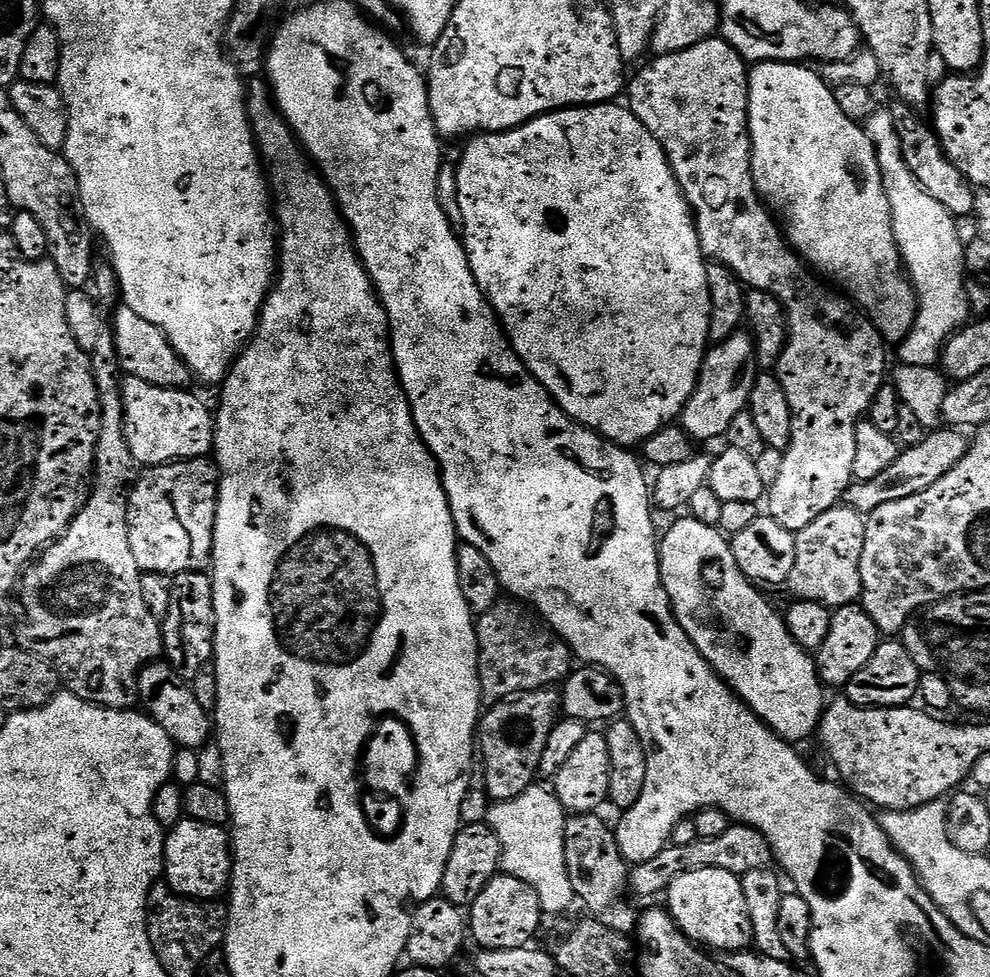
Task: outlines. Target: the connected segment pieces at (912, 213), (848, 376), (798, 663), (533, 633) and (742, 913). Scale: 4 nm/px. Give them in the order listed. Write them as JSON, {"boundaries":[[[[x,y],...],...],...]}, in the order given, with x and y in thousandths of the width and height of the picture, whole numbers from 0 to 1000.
{"boundaries":[[[[886,113],[875,125],[875,134],[885,151],[895,203],[899,207],[903,244],[927,308],[923,334],[908,353],[908,367],[919,375],[939,376],[951,367],[952,357],[959,347],[980,328],[978,299],[974,296],[976,250],[973,245],[970,247],[967,222],[961,221],[956,211],[943,207],[943,203],[931,194],[927,182],[919,178],[919,170],[915,170],[915,162],[911,162],[911,145],[907,145],[907,133],[903,133],[903,121],[899,116]]],[[[720,39],[705,43],[705,47],[697,47],[697,51],[663,57],[660,62],[639,82],[637,79],[632,90],[632,106],[651,126],[653,133],[661,137],[675,159],[683,185],[699,214],[712,263],[732,270],[757,296],[765,295],[774,301],[782,301],[796,323],[796,353],[783,375],[782,384],[787,387],[790,399],[794,399],[794,411],[798,411],[800,450],[791,460],[792,472],[786,493],[775,501],[774,524],[782,530],[782,534],[794,538],[794,542],[806,546],[814,542],[822,530],[845,519],[863,493],[865,435],[876,427],[883,403],[887,403],[889,396],[895,392],[895,382],[899,377],[897,364],[893,361],[895,349],[856,302],[841,297],[827,281],[818,277],[817,271],[796,249],[789,230],[764,197],[760,181],[760,139],[756,136],[758,70],[752,58],[734,41]]],[[[698,530],[690,531],[681,533],[665,557],[667,591],[683,636],[697,657],[701,657],[709,673],[713,673],[716,682],[772,741],[797,759],[812,757],[819,749],[821,752],[827,746],[834,724],[834,704],[824,691],[823,675],[802,657],[798,645],[792,640],[791,629],[776,619],[775,612],[768,607],[771,605],[749,588],[745,575],[741,575],[736,550],[726,540],[718,540]]],[[[506,612],[498,622],[484,627],[481,663],[485,666],[485,706],[493,719],[504,719],[544,704],[558,704],[573,696],[580,684],[574,658],[548,631],[521,612]]],[[[697,890],[681,899],[673,920],[673,931],[679,937],[679,943],[700,966],[712,971],[724,970],[728,976],[749,974],[761,969],[754,915],[749,915],[747,898],[737,895],[737,890]]]]}

